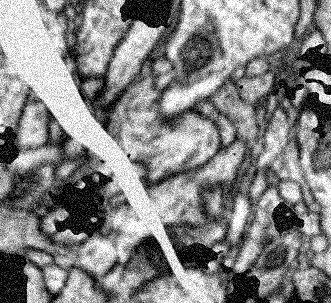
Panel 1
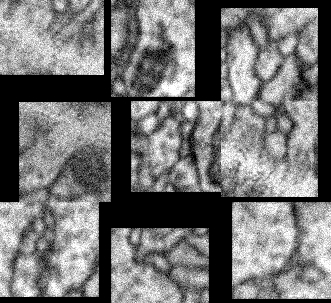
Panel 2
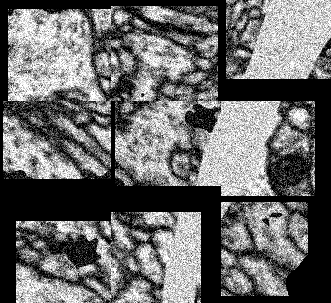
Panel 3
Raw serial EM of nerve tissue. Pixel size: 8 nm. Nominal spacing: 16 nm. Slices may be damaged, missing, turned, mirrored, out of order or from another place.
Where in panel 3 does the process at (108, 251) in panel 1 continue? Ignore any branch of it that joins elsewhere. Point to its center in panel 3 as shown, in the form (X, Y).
(234, 234)

